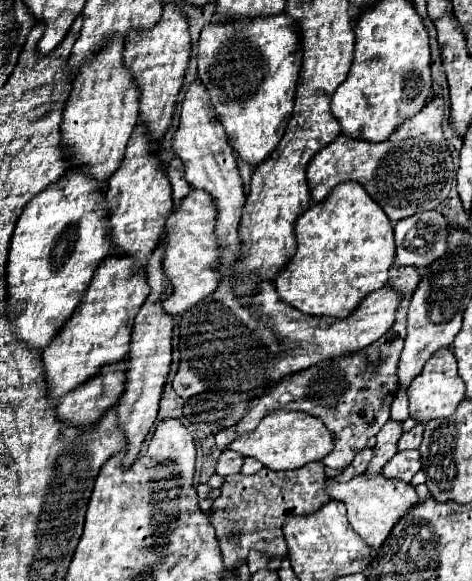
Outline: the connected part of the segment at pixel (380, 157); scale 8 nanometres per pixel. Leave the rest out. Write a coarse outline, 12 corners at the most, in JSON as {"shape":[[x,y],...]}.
{"shape":[[433,98],[385,142],[337,136],[307,166],[313,202],[355,180],[395,222],[455,176]]}

